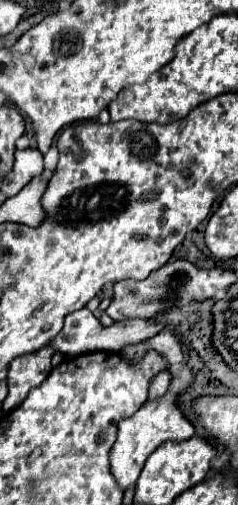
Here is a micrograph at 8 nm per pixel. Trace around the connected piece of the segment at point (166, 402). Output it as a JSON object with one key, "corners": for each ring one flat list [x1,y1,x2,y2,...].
{"corners":[[182,365,182,369,176,375,172,375,170,387,162,397,146,401,134,415,120,421,118,439,116,439,116,443,114,443,112,451,110,451,110,465,112,465,112,475,116,477,116,481,118,481,118,485,122,489,128,489,130,485,136,483,136,479,138,479,142,467,144,467,144,461,166,439,184,441,184,439,190,439,194,435,194,431,196,431,194,425,186,419,186,415,180,411,180,405,178,405,178,397,192,383,194,383,194,371,188,365]]}

